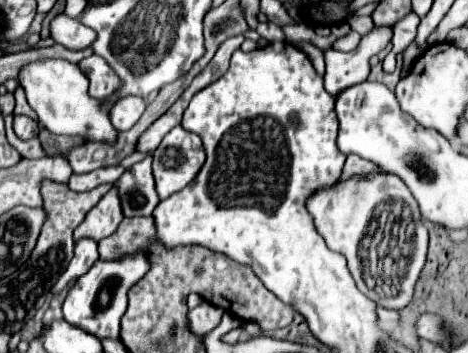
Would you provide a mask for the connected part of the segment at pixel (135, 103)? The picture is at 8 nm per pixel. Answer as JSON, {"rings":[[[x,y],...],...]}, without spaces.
{"rings":[[[134,95],[122,97],[114,103],[110,111],[110,121],[118,131],[126,131],[140,119],[144,109],[146,109],[146,101],[142,97],[134,97]]]}

